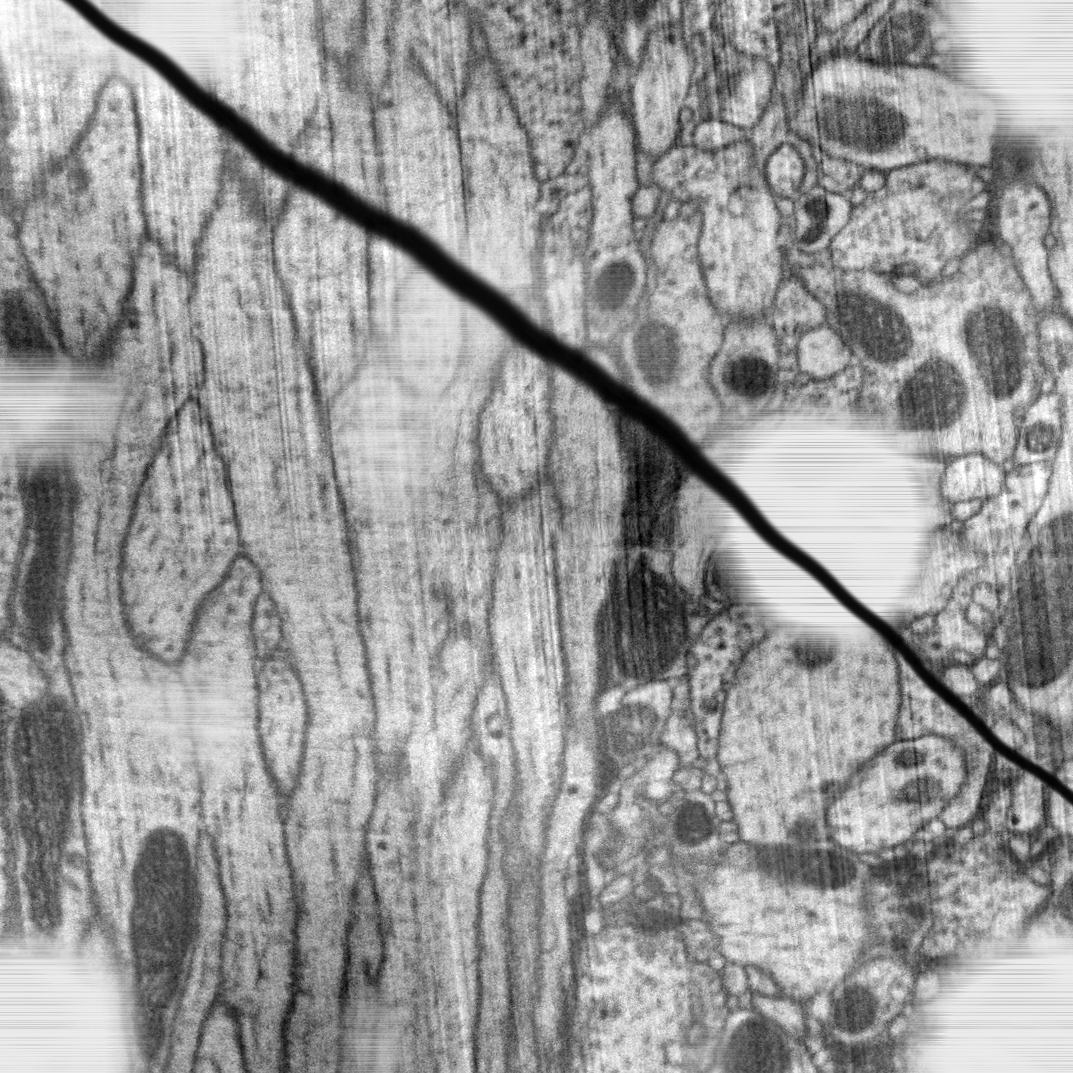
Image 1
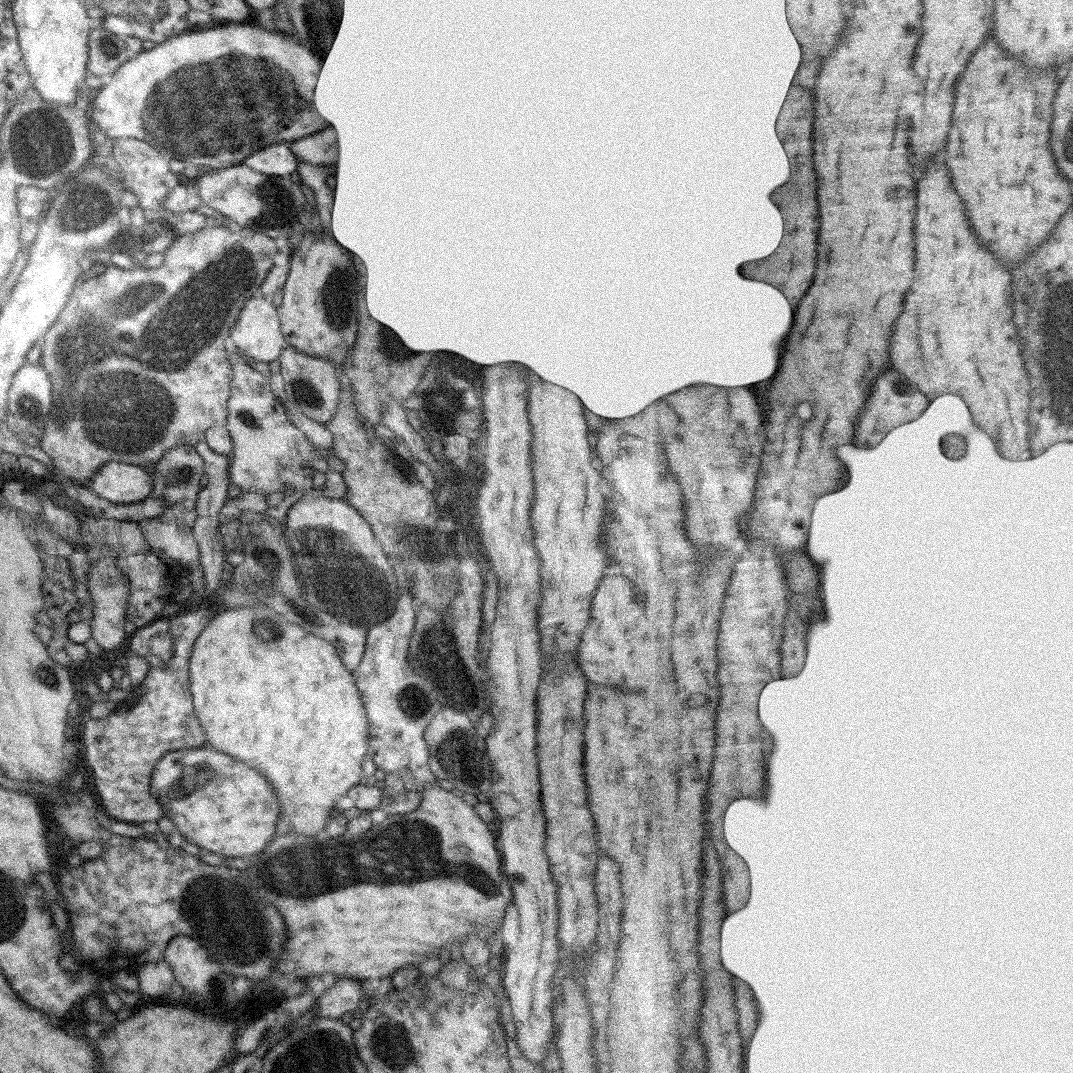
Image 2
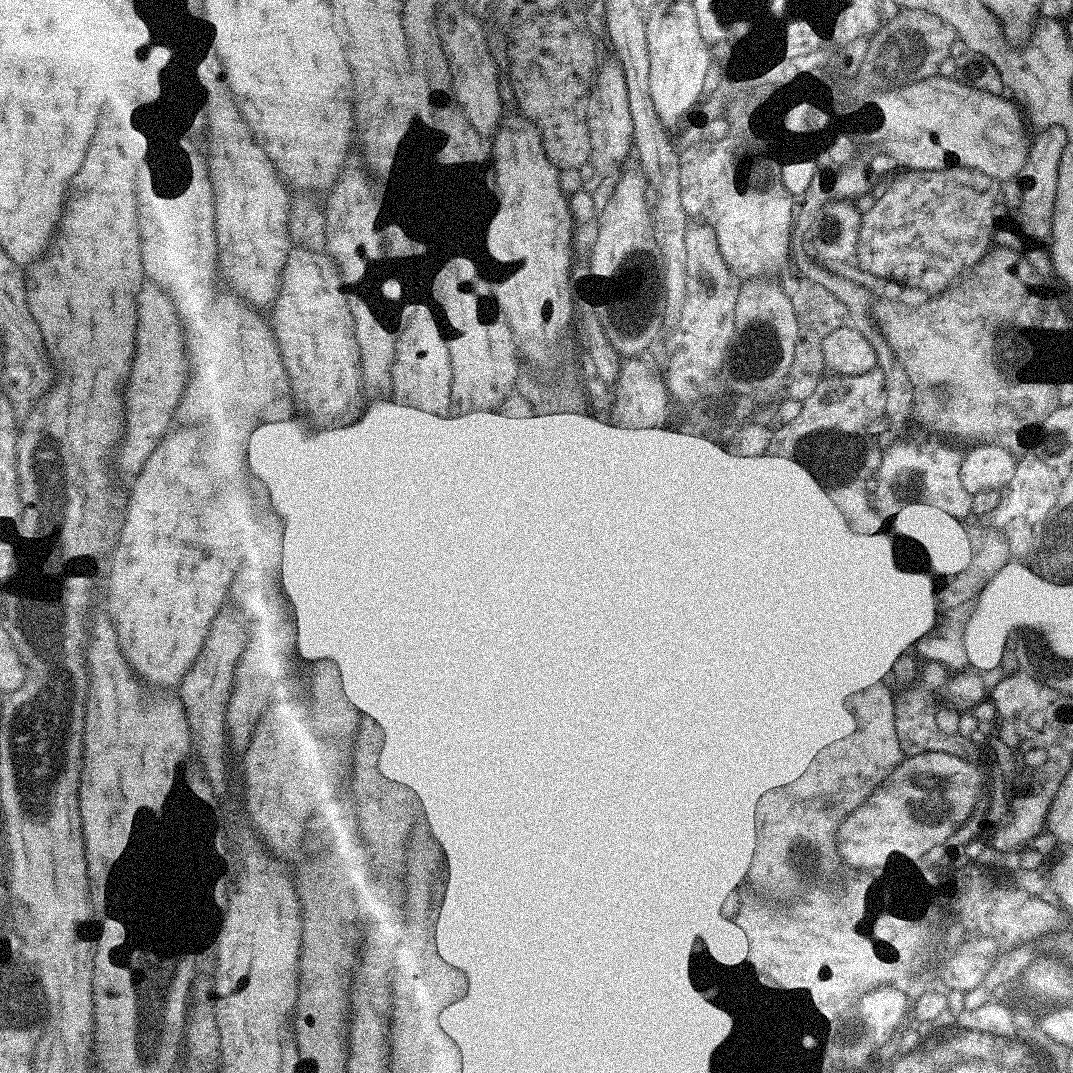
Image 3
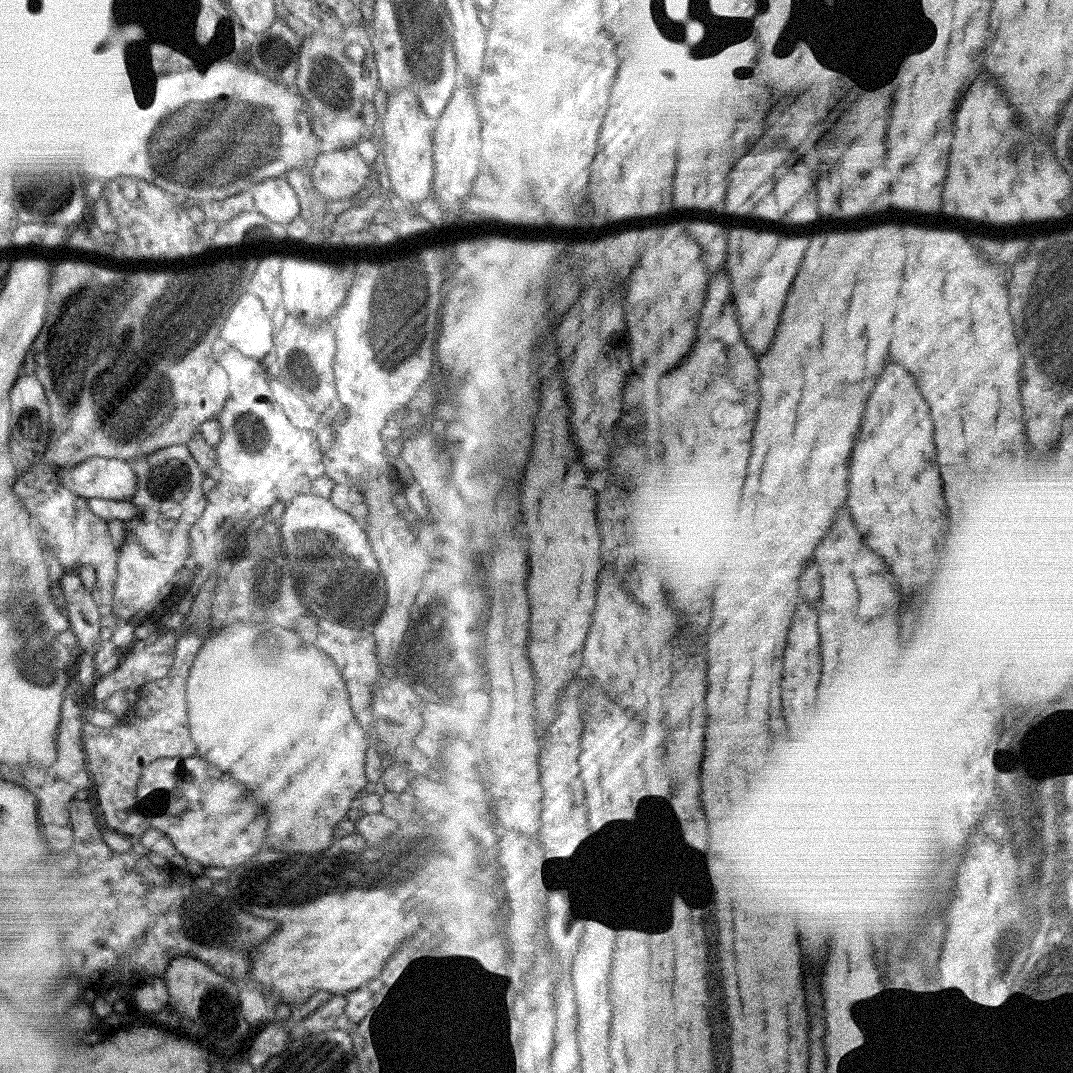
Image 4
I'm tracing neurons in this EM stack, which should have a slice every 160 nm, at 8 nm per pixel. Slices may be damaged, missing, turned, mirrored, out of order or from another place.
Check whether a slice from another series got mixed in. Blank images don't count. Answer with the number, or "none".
none

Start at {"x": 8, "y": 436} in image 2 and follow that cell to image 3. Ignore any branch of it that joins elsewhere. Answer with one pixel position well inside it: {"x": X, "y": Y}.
{"x": 984, "y": 469}

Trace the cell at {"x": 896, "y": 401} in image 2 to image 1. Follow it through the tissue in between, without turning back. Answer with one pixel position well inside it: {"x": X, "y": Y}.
{"x": 180, "y": 538}

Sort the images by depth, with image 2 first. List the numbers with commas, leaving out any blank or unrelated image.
2, 4, 1, 3

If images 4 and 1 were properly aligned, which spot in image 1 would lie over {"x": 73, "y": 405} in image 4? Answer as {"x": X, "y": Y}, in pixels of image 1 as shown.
{"x": 992, "y": 413}

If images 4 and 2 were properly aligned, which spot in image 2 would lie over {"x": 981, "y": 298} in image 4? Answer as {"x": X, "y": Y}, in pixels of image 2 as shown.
{"x": 981, "y": 334}

